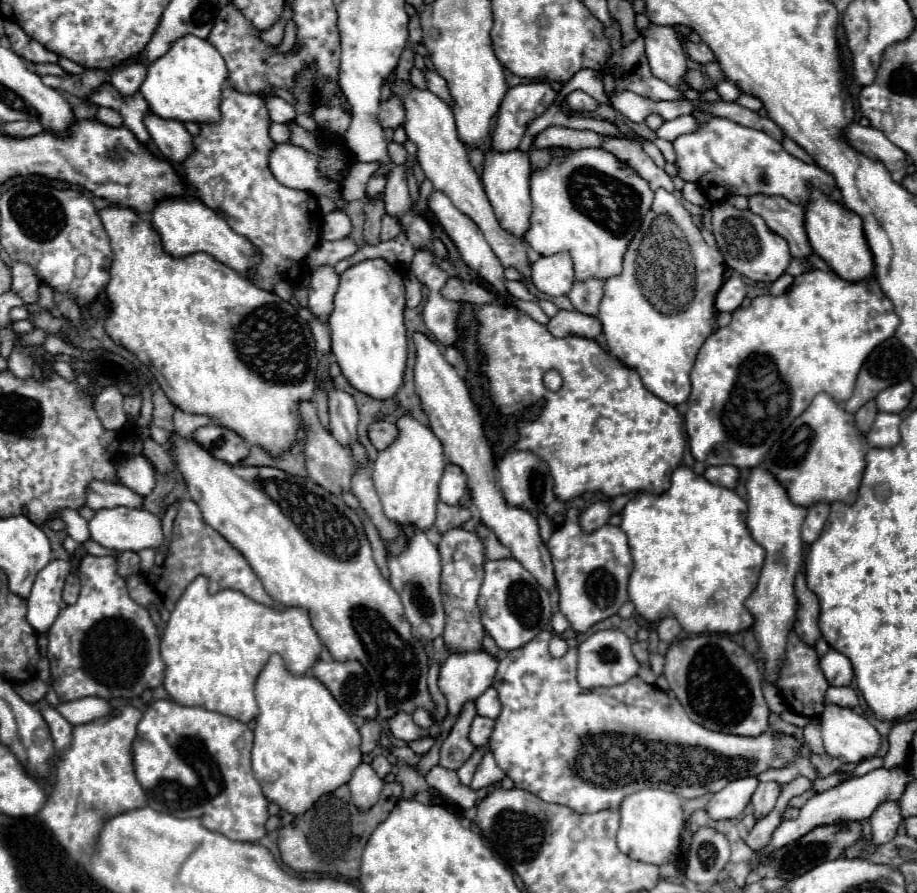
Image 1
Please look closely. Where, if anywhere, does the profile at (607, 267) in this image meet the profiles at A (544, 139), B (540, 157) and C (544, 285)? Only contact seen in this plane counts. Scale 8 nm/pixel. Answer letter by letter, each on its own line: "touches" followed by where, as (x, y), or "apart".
A: touches (581, 147)
B: touches (546, 164)
C: touches (568, 253)

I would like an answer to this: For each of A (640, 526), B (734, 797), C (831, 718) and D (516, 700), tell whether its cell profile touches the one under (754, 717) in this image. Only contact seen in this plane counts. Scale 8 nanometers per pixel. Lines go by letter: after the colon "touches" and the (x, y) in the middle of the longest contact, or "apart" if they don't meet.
A: touches (711, 632)
B: apart
C: apart
D: touches (706, 727)

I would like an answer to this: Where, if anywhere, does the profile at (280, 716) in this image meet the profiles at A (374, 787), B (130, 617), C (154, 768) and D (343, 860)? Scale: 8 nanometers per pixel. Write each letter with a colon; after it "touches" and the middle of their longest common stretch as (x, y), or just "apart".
A: touches (352, 772)
B: apart
C: touches (252, 768)
D: touches (320, 798)

